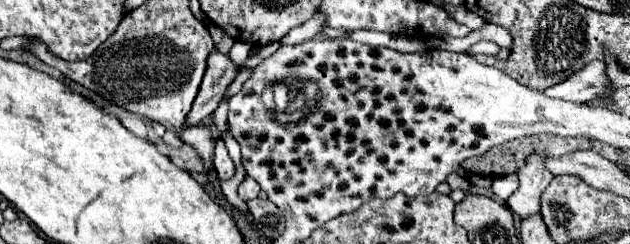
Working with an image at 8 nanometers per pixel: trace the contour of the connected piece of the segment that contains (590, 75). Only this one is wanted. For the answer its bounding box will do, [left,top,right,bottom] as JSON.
[546,61,608,103]

